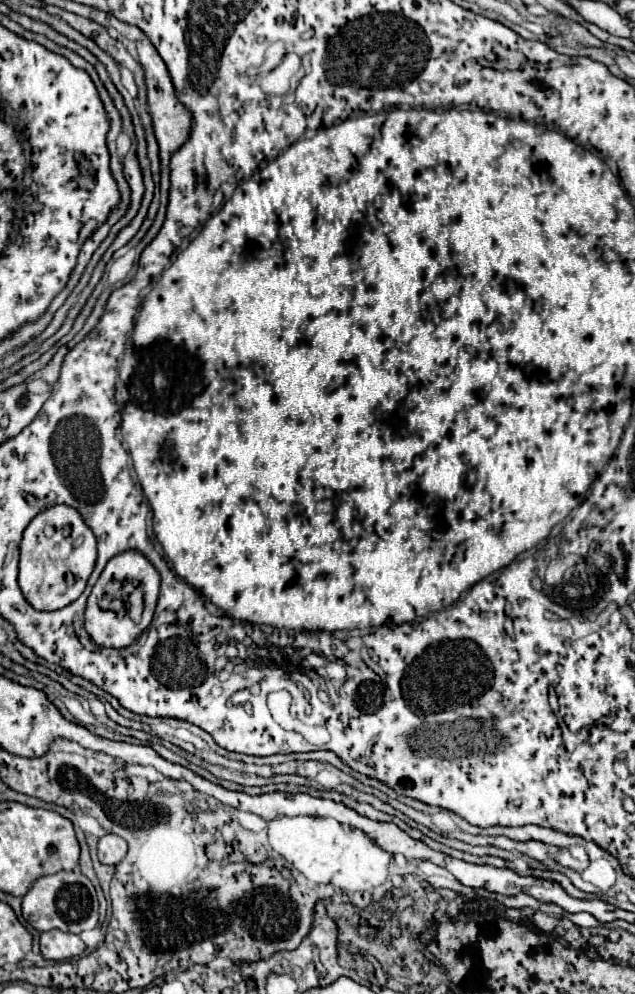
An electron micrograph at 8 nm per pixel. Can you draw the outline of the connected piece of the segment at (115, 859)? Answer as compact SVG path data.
M106 834L98 842L98 860L108 866L116 866L126 856L126 842L120 836Z

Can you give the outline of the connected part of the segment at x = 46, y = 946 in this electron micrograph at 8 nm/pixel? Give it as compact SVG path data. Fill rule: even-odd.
M50 930L40 934L40 952L46 960L70 960L80 956L86 950L80 936L62 932L62 930Z

